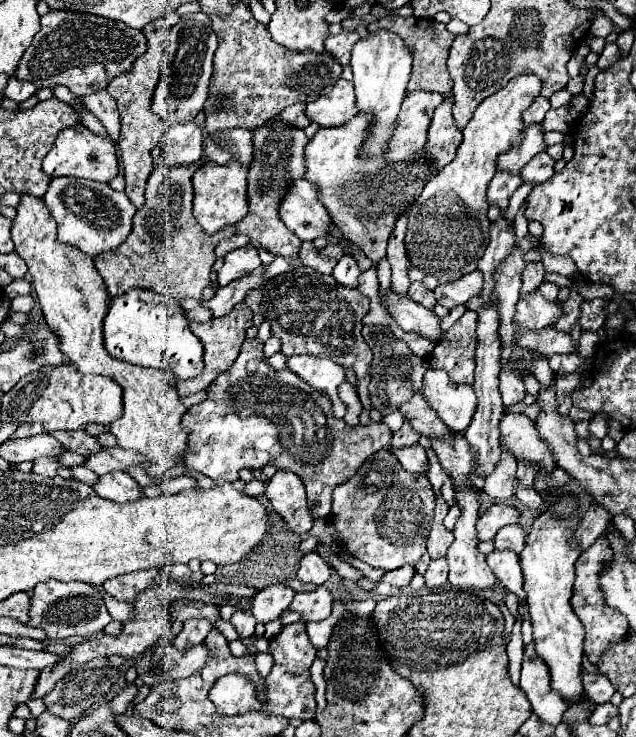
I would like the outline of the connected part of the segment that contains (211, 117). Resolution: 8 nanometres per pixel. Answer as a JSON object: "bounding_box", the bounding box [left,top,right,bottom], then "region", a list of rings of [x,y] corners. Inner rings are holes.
{"bounding_box":[204,3,342,133],"region":[[[242,3],[228,17],[212,17],[212,27],[220,45],[214,53],[214,73],[204,105],[208,133],[232,127],[256,129],[294,103],[308,103],[308,99],[326,95],[340,79],[342,67],[332,55],[326,51],[320,55],[312,51],[298,53],[272,43],[268,29]]]}

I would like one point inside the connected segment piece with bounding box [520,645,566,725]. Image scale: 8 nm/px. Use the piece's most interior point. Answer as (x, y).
(534, 680)

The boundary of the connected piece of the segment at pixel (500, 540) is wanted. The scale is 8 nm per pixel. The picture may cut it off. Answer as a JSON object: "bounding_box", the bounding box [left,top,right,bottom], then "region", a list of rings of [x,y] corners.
{"bounding_box":[492,525,524,553],"region":[[[506,525],[496,533],[496,537],[492,541],[494,541],[494,547],[500,551],[512,549],[512,551],[520,553],[524,549],[524,531],[520,525]]]}

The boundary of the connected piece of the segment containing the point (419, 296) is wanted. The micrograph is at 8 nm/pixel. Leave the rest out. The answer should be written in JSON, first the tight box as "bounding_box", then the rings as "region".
{"bounding_box":[410,281,436,309],"region":[[[412,281],[412,285],[410,285],[410,297],[412,297],[416,303],[420,303],[420,305],[424,305],[424,307],[428,307],[428,309],[432,309],[432,307],[436,305],[434,293],[428,291],[422,281]]]}

